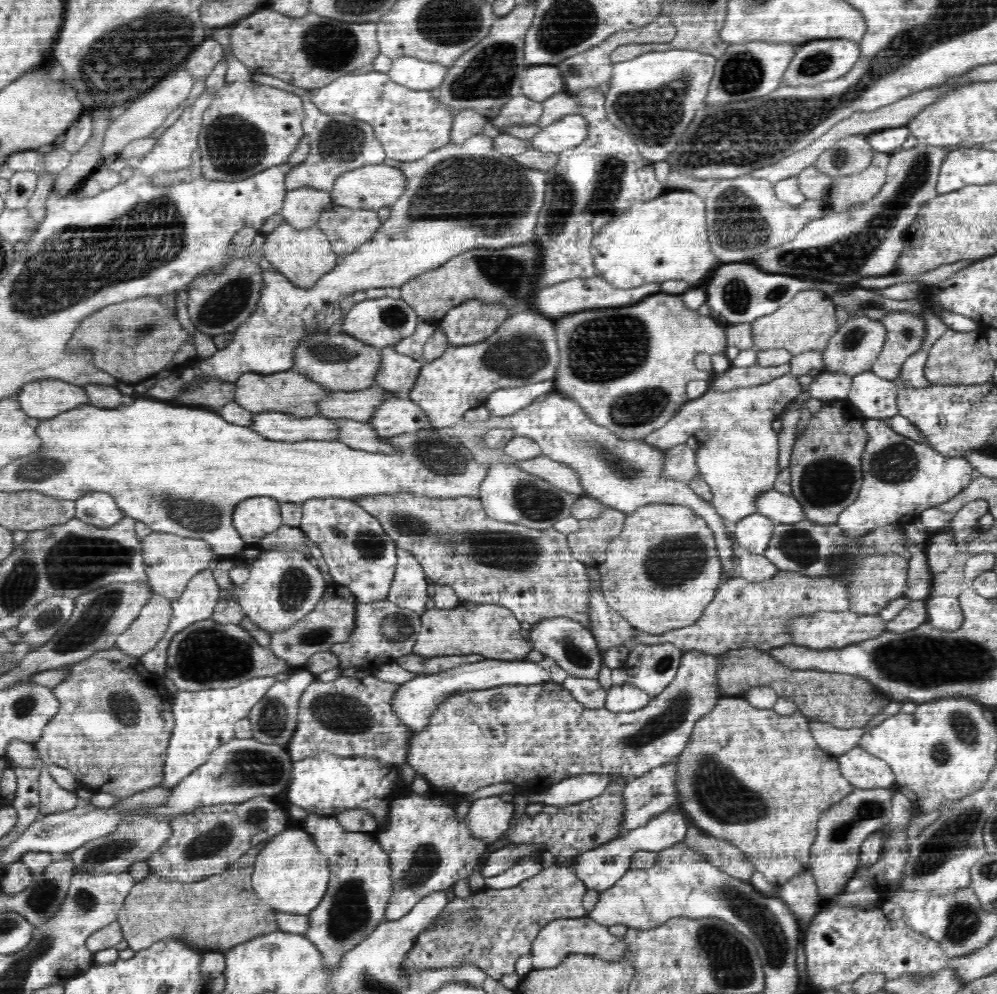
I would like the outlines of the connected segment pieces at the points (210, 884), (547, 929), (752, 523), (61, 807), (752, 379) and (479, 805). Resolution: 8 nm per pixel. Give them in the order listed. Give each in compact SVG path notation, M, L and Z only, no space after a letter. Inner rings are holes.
M250 864L246 868L229 868L221 874L192 881L160 879L157 874L152 874L134 886L118 913L117 921L121 926L123 938L135 951L150 949L164 940L174 940L195 952L206 954L224 953L244 941L250 941L251 938L274 932L278 930L274 920L275 911L255 894L252 876L253 866Z
M588 914L580 918L560 918L549 922L540 929L532 944L530 956L535 969L552 969L570 954L590 954L600 959L619 960L625 953L626 945L621 937L612 936L608 927L594 922Z
M756 512L733 524L731 528L740 550L762 555L770 542L775 525L770 518Z
M46 766L40 768L38 783L40 783L40 810L38 811L42 816L70 810L80 802L75 790L70 792L62 788L50 776Z
M791 364L780 366L760 367L758 365L748 367L731 367L728 372L715 375L710 379L709 391L732 391L738 388L749 388L768 384L776 378L781 378L790 372Z
M498 795L478 798L471 802L466 825L475 838L492 845L509 830L513 810L512 801L502 801Z

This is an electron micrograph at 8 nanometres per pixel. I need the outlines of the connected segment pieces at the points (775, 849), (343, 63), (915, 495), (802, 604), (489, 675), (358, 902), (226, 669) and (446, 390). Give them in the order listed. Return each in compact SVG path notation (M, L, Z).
M744 696L720 698L715 708L706 714L702 720L697 722L692 738L687 742L684 750L679 753L678 758L678 780L676 780L676 790L678 791L678 809L682 810L694 828L698 828L701 833L711 835L712 837L720 837L724 841L734 843L746 854L746 859L750 860L757 872L760 872L768 882L775 883L778 886L783 885L792 877L796 877L800 873L806 873L811 868L811 848L815 844L815 840L819 833L819 818L832 808L834 804L838 804L847 794L854 792L855 786L848 782L847 778L840 769L838 755L831 755L826 750L819 747L816 742L811 728L809 727L809 719L796 711L793 715L778 715L774 709L758 709L754 708L746 701Z
M266 3L257 12L236 23L229 34L229 48L252 75L268 74L282 82L293 83L298 88L318 90L344 74L370 66L380 53L376 32L377 23L374 22L348 23L328 19L312 12L301 18L289 18L274 11Z
M868 419L864 428L870 438L861 460L863 486L856 502L850 504L842 514L839 514L837 520L838 525L842 527L842 531L846 535L862 536L876 530L876 528L895 524L902 518L908 518L910 522L915 522L922 511L925 511L928 507L948 502L954 496L963 493L963 490L967 489L968 484L972 482L973 469L966 458L962 456L950 458L947 455L940 454L926 443L918 443L898 434L898 432L894 432L882 419Z
M779 571L768 582L753 583L742 577L723 580L715 598L691 626L670 630L663 634L649 634L637 630L633 645L672 643L684 653L699 649L707 654L724 655L731 650L751 647L752 650L770 649L791 644L786 623L801 613L814 611L850 611L849 582L839 578L800 576L800 573Z
M490 660L474 664L464 664L446 672L417 676L408 682L398 684L394 698L392 698L392 711L398 717L399 722L408 726L412 731L423 731L431 721L431 716L437 711L439 704L445 701L449 695L457 691L478 690L494 688L498 685L521 684L531 685L550 681L549 672L538 662L528 660Z
M307 814L299 824L304 831L312 835L320 853L329 861L330 880L324 899L320 905L308 914L308 927L303 935L305 940L312 941L320 952L322 967L326 973L334 973L343 966L344 956L355 948L359 942L368 938L376 926L385 921L385 910L388 907L391 890L389 854L381 849L373 834L349 832L340 826L337 817L321 817Z
M212 617L195 622L174 636L169 650L164 676L172 680L179 690L208 690L209 687L224 689L240 686L248 679L276 676L292 672L285 660L278 658L268 647L260 646L252 635L241 626L220 624Z
M532 308L511 315L482 342L448 346L441 358L421 366L410 397L428 417L432 428L444 429L462 422L471 408L485 404L493 391L553 381L560 365L554 321Z

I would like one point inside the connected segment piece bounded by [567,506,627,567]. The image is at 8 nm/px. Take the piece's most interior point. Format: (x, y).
(588, 544)

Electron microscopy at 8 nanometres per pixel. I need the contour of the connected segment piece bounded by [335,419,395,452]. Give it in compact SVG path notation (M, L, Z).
M341 419L335 420L335 424L339 427L338 440L356 450L395 451L389 444L383 444L376 430L368 424Z

